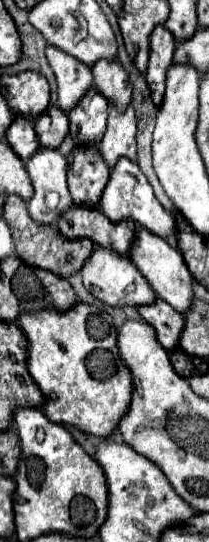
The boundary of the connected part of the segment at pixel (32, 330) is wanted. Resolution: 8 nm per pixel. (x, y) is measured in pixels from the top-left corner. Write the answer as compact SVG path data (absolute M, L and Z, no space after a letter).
M79 301L69 315L37 311L37 315L21 315L17 323L29 341L29 373L45 393L41 411L53 423L73 425L83 433L107 439L129 411L133 397L131 371L119 355L117 329L111 317Z

